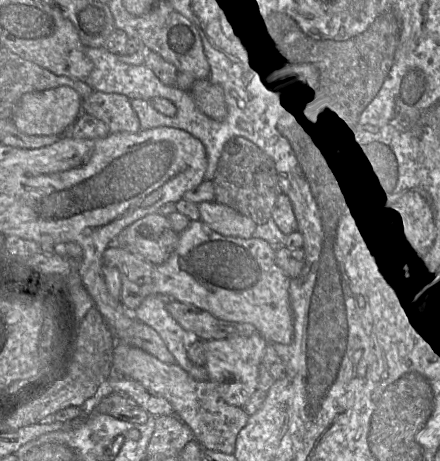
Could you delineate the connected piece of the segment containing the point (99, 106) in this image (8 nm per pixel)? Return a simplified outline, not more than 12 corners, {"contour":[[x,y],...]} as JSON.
{"contour":[[93,91],[83,112],[110,133],[141,131],[131,100]]}

